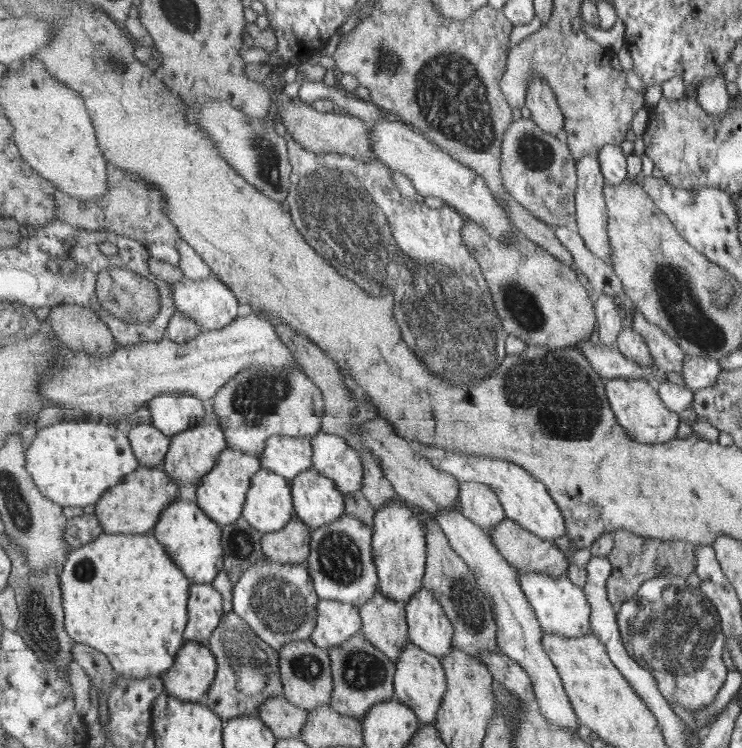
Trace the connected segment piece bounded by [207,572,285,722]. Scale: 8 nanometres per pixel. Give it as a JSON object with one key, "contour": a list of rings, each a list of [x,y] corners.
{"contour":[[[220,572],[211,584],[219,592],[223,592],[225,615],[210,641],[210,649],[218,661],[218,675],[207,694],[207,705],[226,722],[238,716],[257,714],[258,708],[267,702],[267,699],[284,694],[285,690],[279,667],[279,652],[267,645],[247,624],[247,620],[233,611],[235,578],[231,578],[227,572]]]}

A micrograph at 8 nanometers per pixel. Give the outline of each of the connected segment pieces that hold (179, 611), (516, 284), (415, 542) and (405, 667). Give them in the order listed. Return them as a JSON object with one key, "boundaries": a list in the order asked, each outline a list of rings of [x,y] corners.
{"boundaries":[[[[152,532],[149,534],[107,534],[103,533],[93,542],[74,550],[69,554],[69,558],[63,564],[63,570],[60,573],[60,587],[62,588],[63,604],[67,614],[66,630],[77,643],[91,644],[95,649],[107,654],[110,664],[119,675],[125,680],[145,679],[148,677],[161,677],[174,667],[175,658],[187,642],[185,637],[186,627],[190,620],[190,610],[187,610],[187,600],[190,601],[190,586],[192,585],[190,577],[183,572],[182,568],[171,558],[167,549],[157,540]]],[[[466,218],[463,239],[480,263],[490,290],[494,292],[495,306],[499,309],[507,332],[522,338],[527,345],[547,345],[552,349],[576,348],[593,336],[598,322],[596,297],[589,294],[587,286],[579,280],[574,268],[555,259],[547,249],[539,246],[517,228],[513,230],[513,242],[507,242],[495,238],[483,224]]],[[[401,498],[387,503],[376,511],[374,520],[375,564],[378,565],[379,589],[385,596],[400,604],[409,604],[414,594],[422,590],[427,562],[427,529],[424,522],[417,518],[411,506]]],[[[407,644],[402,652],[396,662],[394,681],[397,700],[414,709],[421,723],[436,722],[439,707],[447,696],[446,670],[443,669],[440,658],[415,644]]]]}

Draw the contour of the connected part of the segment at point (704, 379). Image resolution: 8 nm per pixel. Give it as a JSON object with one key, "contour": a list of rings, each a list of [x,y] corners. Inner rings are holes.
{"contour":[[[685,356],[685,370],[681,373],[685,384],[694,391],[707,388],[715,384],[721,367],[715,359],[707,357]]]}

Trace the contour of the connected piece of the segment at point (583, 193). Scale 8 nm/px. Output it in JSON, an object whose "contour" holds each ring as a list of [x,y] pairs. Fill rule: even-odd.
{"contour":[[[585,157],[577,160],[578,191],[576,192],[576,216],[578,219],[578,231],[583,237],[589,250],[599,259],[612,265],[611,240],[609,238],[609,216],[605,186],[608,184],[602,173],[602,167],[597,157]]]}

